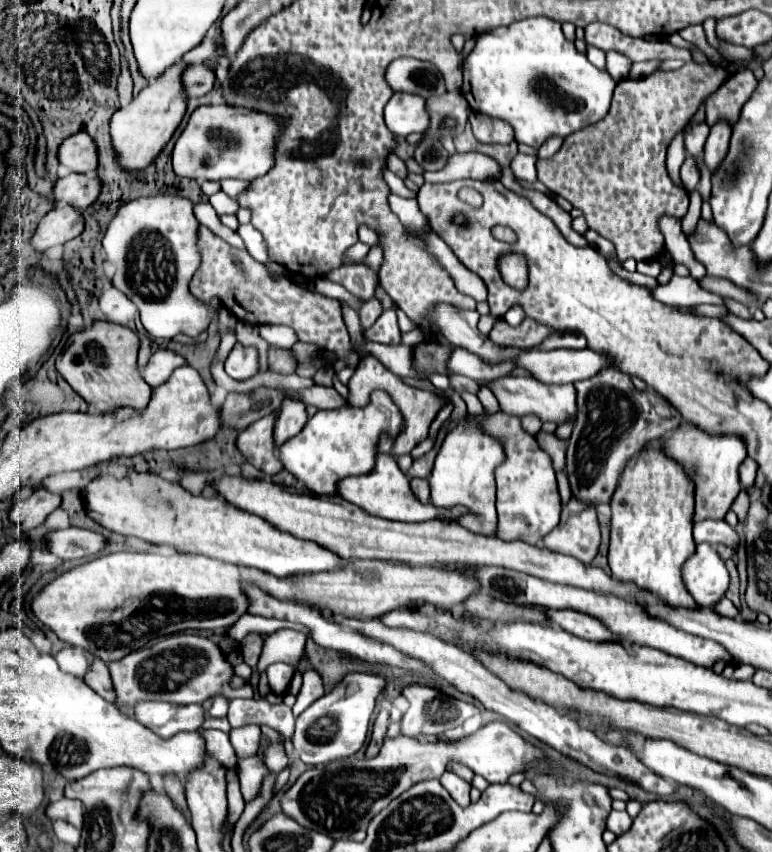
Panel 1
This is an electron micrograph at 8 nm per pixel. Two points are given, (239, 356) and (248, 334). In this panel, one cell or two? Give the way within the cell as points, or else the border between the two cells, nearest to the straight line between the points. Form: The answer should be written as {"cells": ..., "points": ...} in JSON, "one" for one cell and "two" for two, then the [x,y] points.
{"cells":"two","points":[[237,342],[240,342],[242,345],[245,346],[255,347],[258,350],[260,362],[259,372]]}

